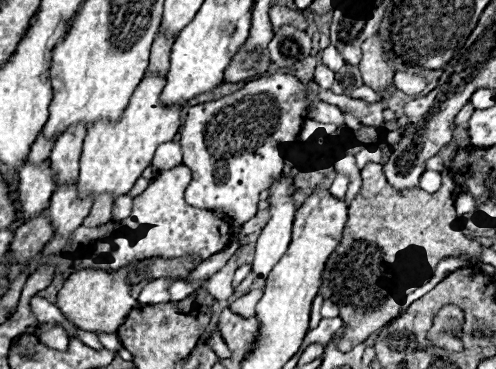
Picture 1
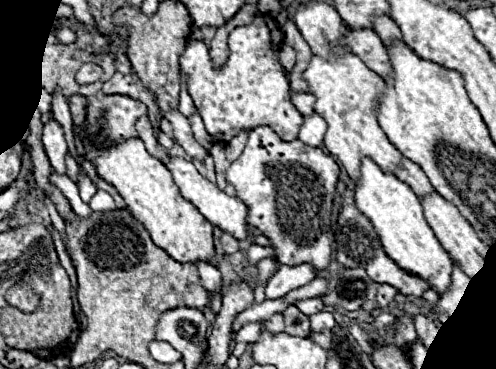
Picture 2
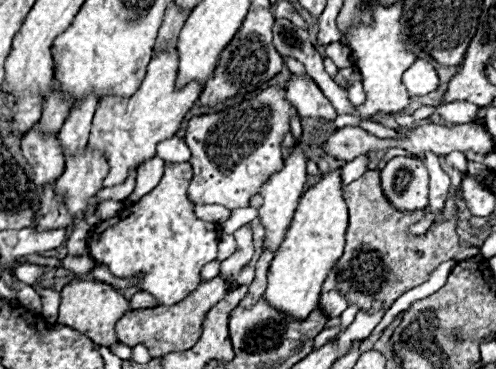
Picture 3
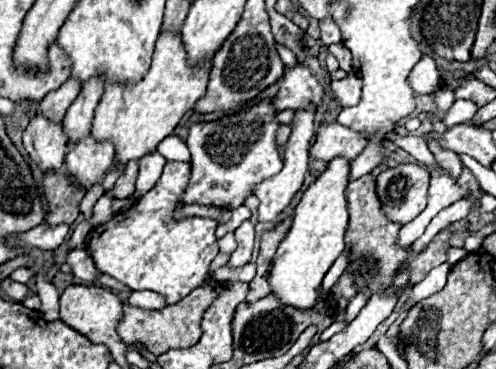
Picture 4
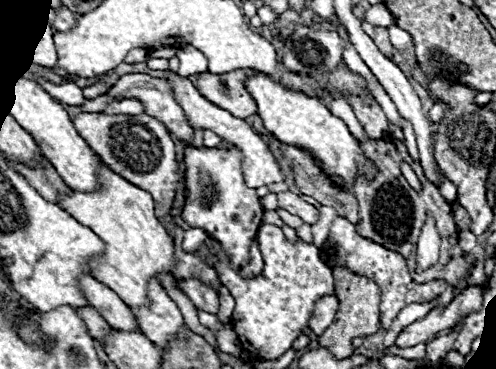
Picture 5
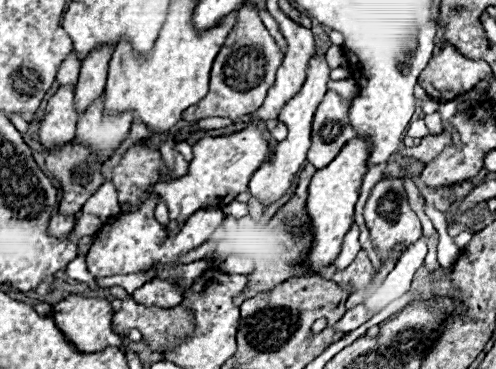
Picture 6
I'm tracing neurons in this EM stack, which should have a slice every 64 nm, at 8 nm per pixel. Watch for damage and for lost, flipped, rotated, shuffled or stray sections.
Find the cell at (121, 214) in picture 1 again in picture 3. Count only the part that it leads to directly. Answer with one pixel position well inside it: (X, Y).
(110, 209)

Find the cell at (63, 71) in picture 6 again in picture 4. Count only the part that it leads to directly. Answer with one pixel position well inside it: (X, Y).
(54, 107)

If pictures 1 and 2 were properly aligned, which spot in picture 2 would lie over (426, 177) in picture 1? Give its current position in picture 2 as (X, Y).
(172, 345)

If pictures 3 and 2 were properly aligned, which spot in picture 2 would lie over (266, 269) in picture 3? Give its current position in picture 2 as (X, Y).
(165, 161)

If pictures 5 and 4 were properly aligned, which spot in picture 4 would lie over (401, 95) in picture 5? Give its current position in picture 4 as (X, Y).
(383, 299)

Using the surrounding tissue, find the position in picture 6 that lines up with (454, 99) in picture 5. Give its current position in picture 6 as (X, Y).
(397, 351)

